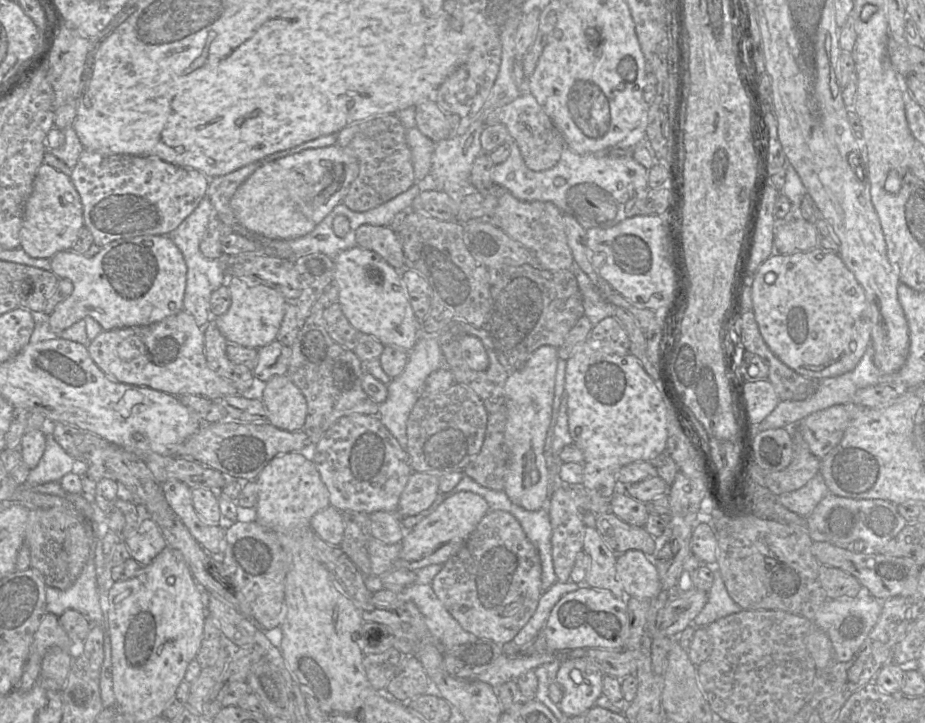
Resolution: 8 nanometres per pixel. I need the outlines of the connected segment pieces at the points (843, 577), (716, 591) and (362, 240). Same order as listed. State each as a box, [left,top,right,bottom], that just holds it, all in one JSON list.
[[819,565,863,599],[692,571,743,627],[355,225,406,272]]

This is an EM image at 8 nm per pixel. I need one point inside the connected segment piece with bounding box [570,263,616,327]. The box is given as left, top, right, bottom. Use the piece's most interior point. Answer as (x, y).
(596, 308)

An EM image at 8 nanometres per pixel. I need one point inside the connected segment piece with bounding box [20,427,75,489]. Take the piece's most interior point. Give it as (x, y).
(55, 463)

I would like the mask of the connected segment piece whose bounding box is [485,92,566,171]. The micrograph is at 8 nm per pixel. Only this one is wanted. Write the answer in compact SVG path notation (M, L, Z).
M522 92L521 96L511 103L493 110L485 119L485 127L494 124L503 124L507 128L510 139L517 144L525 165L532 171L544 171L554 167L566 148L561 133L530 92Z

